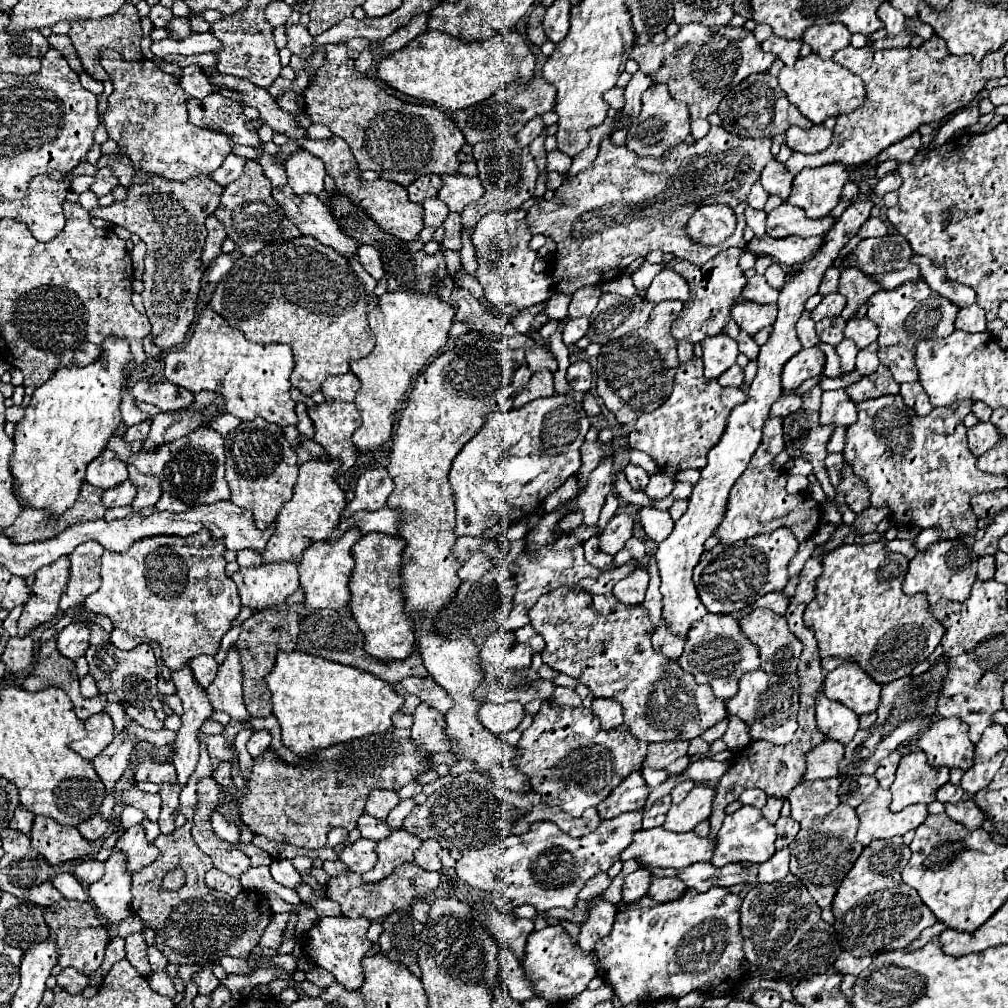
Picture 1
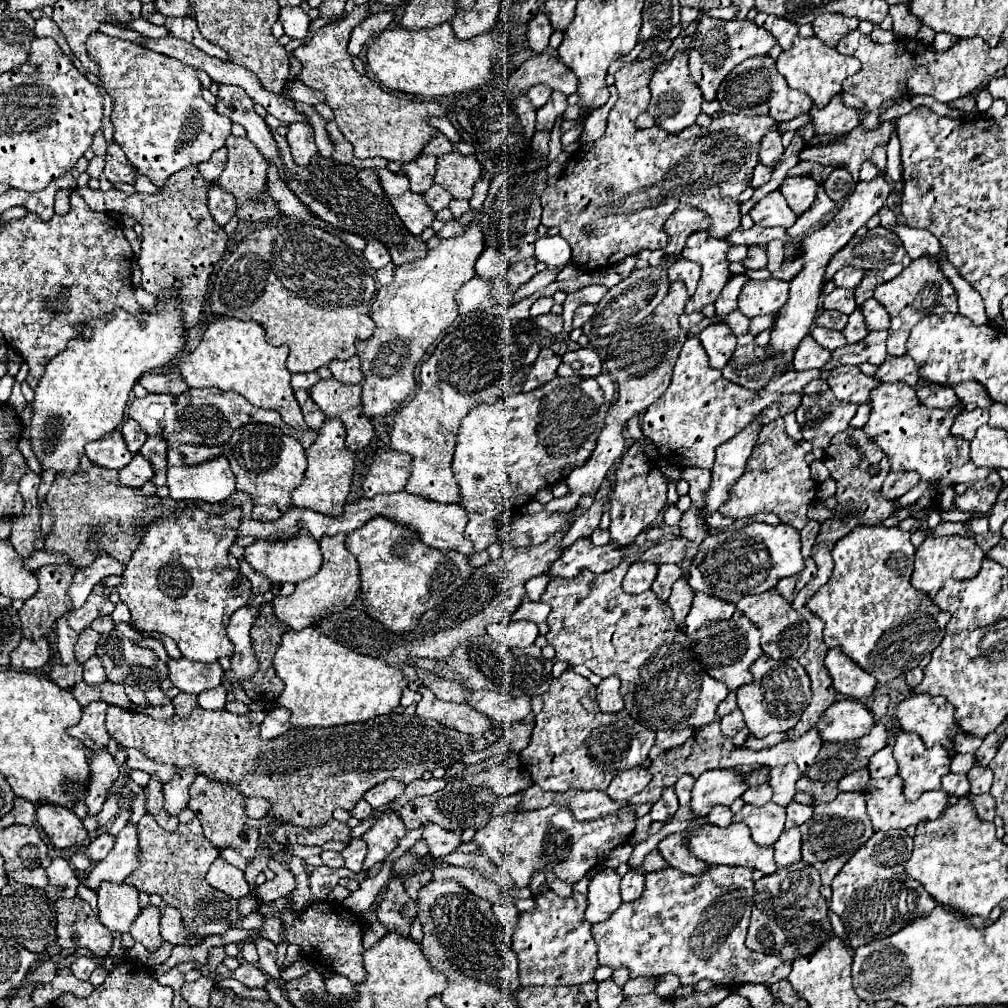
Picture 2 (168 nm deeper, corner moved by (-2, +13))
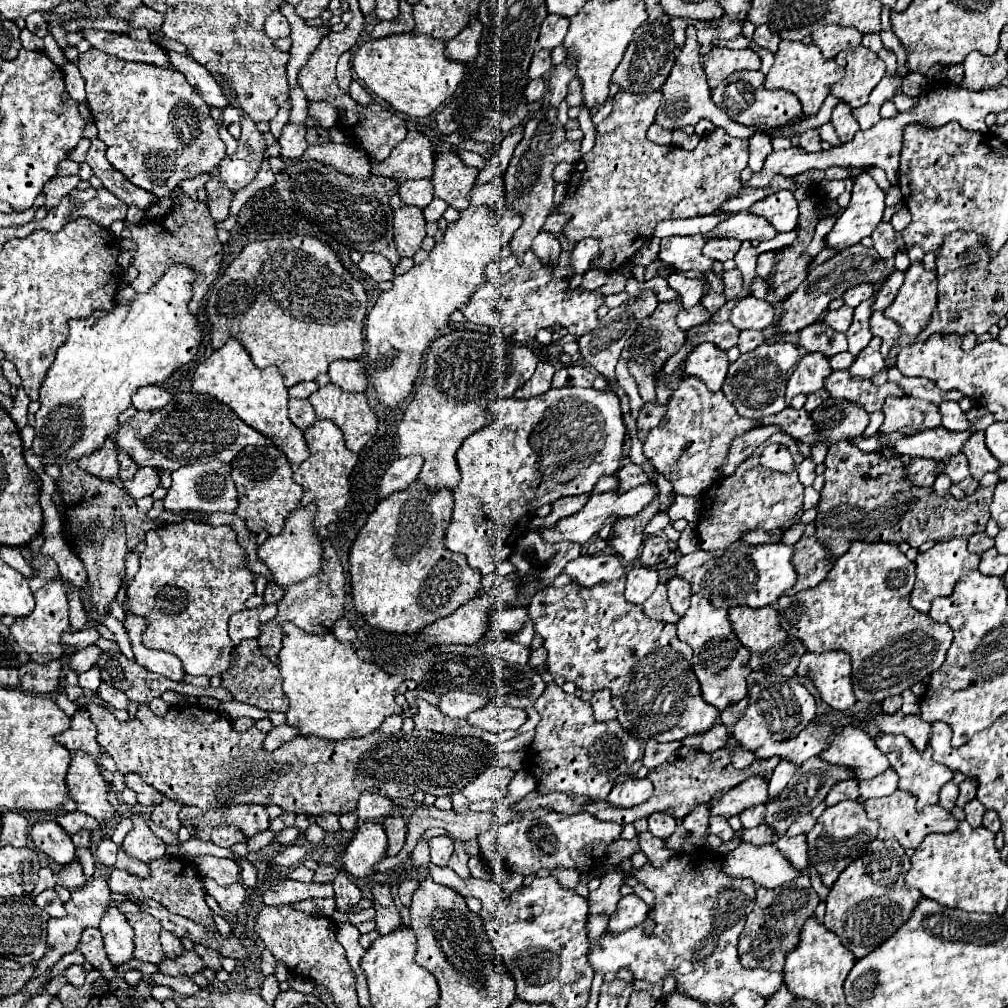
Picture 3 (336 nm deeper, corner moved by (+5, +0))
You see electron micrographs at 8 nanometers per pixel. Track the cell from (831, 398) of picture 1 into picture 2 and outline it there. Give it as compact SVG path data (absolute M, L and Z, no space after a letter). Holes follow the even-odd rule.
M839 366L829 372L827 384L837 400L869 404L869 394L879 382L871 376L865 376L857 366Z

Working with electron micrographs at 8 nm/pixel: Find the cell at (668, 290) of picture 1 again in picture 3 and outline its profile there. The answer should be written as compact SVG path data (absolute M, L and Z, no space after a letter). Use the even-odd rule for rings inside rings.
M672 273L668 275L666 281L680 295L684 309L690 309L700 303L704 295L704 279L698 281L698 277L686 277L684 273Z

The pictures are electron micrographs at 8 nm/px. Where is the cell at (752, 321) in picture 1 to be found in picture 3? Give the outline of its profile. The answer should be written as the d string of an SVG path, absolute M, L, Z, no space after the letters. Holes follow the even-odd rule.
M748 295L734 305L734 309L730 313L730 323L740 331L766 329L774 323L774 309L770 303Z

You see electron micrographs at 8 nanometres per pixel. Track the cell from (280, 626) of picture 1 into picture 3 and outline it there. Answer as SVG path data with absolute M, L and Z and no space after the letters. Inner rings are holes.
M244 639L240 645L236 645L230 657L230 667L222 673L222 687L228 689L240 703L248 703L266 711L288 711L288 697L282 693L280 669L260 653L256 639Z

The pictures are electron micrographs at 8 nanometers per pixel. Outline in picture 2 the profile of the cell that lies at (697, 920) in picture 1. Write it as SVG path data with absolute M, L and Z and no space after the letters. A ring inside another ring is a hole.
M713 866L703 876L683 874L675 868L647 874L643 896L631 904L623 902L605 922L593 924L591 934L599 944L599 964L611 970L627 968L629 978L647 976L661 978L665 974L677 974L683 986L693 986L707 978L713 984L733 986L743 982L775 984L785 980L791 972L791 962L783 962L771 954L759 954L745 946L745 934L753 908L753 878L751 868L741 866Z

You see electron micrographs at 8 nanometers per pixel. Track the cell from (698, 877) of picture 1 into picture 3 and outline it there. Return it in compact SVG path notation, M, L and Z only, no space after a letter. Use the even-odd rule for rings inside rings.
M648 831L638 833L638 845L654 867L664 865L672 857L672 851L664 847L664 841L658 839L658 837L652 837L652 833L648 833Z

